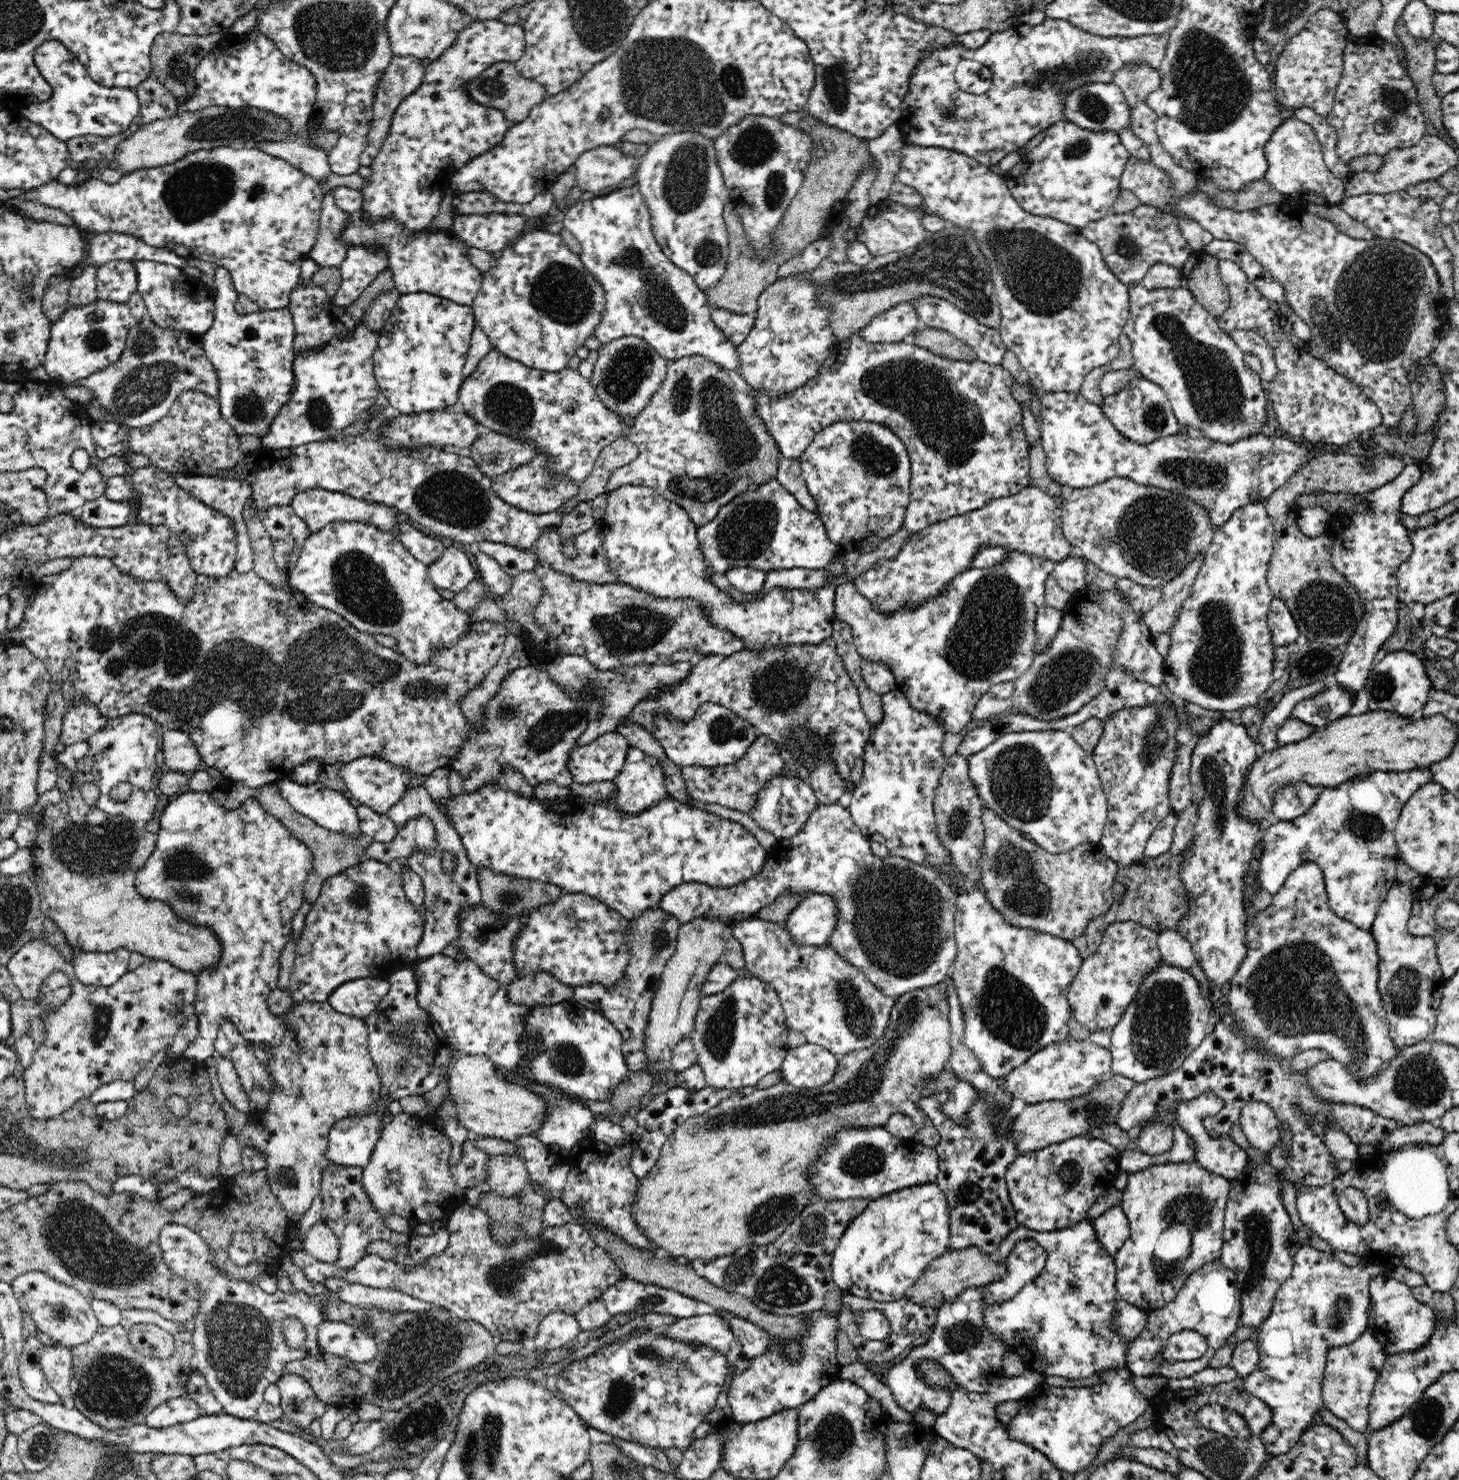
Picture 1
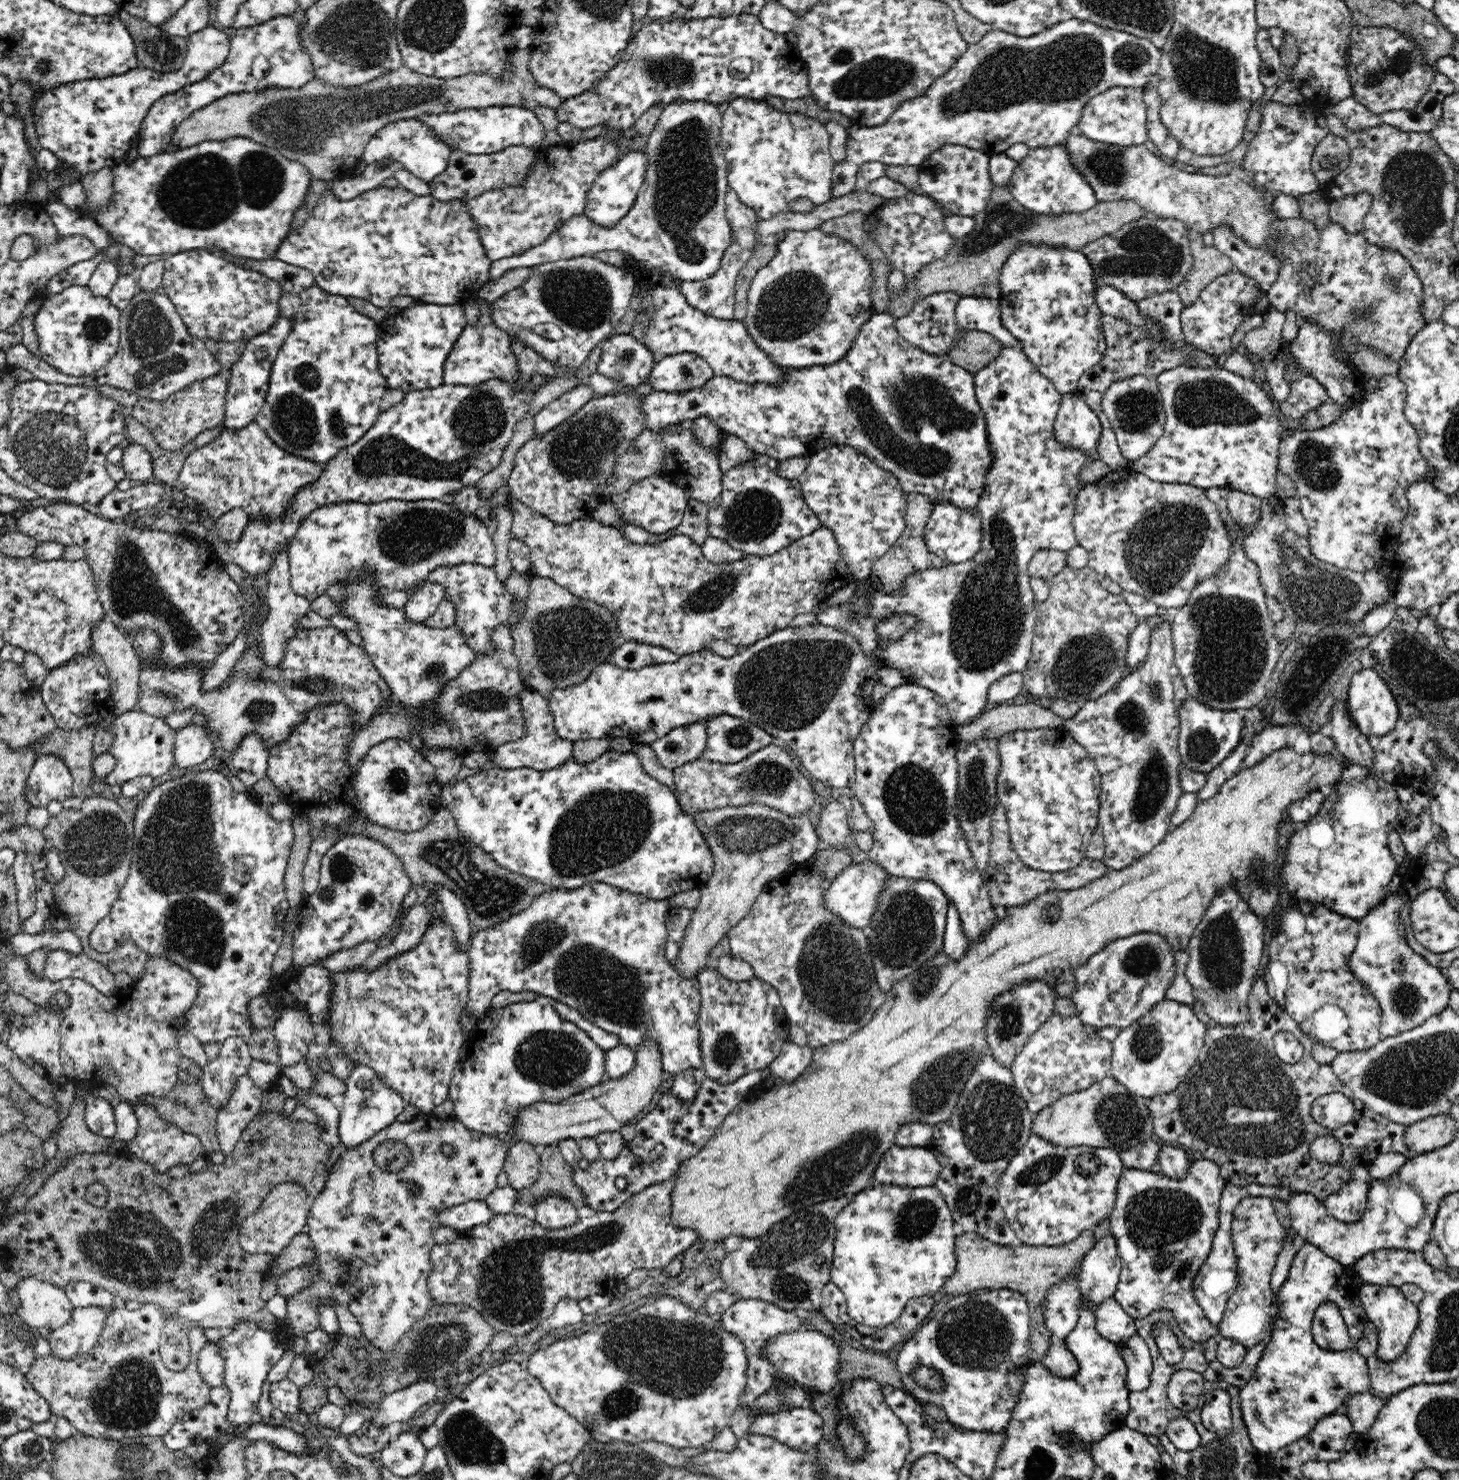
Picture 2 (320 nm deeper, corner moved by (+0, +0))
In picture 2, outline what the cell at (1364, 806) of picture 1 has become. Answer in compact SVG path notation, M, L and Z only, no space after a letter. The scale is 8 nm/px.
M1373 777L1371 781L1358 782L1357 779L1349 782L1348 784L1339 784L1334 788L1330 794L1326 803L1322 806L1322 810L1316 814L1315 818L1310 819L1304 824L1302 830L1296 832L1290 837L1290 844L1288 847L1288 855L1286 856L1286 862L1282 863L1281 870L1281 882L1289 890L1290 894L1302 898L1303 900L1314 901L1316 904L1324 905L1326 908L1341 914L1345 917L1353 919L1361 919L1368 914L1370 909L1374 909L1378 902L1386 896L1384 888L1388 885L1392 876L1397 872L1396 859L1390 852L1390 832L1394 829L1394 822L1397 820L1397 815L1400 809L1400 802L1398 793L1396 793L1396 785L1389 784L1380 778Z

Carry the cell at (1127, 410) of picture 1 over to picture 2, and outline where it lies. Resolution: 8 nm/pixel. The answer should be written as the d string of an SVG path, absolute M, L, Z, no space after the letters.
M1136 374L1130 378L1118 378L1108 386L1101 401L1102 411L1108 417L1116 435L1118 447L1125 460L1142 458L1162 436L1166 420L1165 408L1156 378Z

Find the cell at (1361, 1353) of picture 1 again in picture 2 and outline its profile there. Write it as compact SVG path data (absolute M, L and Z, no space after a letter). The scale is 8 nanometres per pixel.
M1370 1392L1349 1396L1345 1400L1343 1411L1352 1421L1353 1432L1368 1432L1386 1401L1386 1398L1380 1398Z

